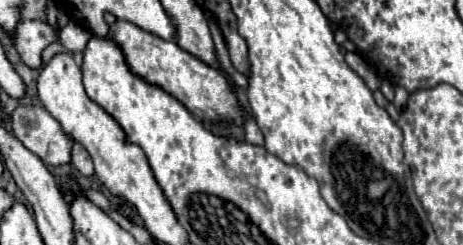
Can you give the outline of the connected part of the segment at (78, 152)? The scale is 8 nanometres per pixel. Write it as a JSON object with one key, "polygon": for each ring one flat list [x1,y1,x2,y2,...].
{"polygon":[[75,142,75,146,73,146,73,158,71,158,71,164,73,164,81,174,85,174,85,176,93,176,93,174,95,174,91,156,89,156,89,152,87,152,79,142]]}

